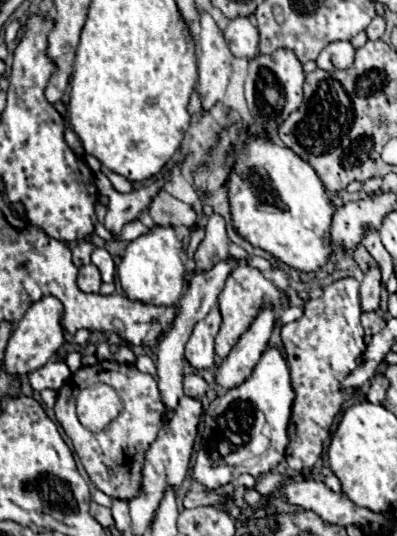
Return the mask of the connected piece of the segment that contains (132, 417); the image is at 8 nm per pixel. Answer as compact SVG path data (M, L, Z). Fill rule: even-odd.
M112 360L98 362L96 366L82 366L72 378L60 388L58 400L54 406L56 420L64 428L66 436L72 440L74 450L88 472L90 480L106 492L112 498L130 500L138 494L140 488L140 470L144 462L144 452L156 438L156 432L162 424L164 416L164 402L160 400L160 390L156 388L156 378L150 374L140 372L134 364L116 364ZM92 384L108 384L112 386L122 400L122 412L118 418L102 432L90 434L90 430L80 430L78 414L76 414L76 398L82 388L88 388Z

